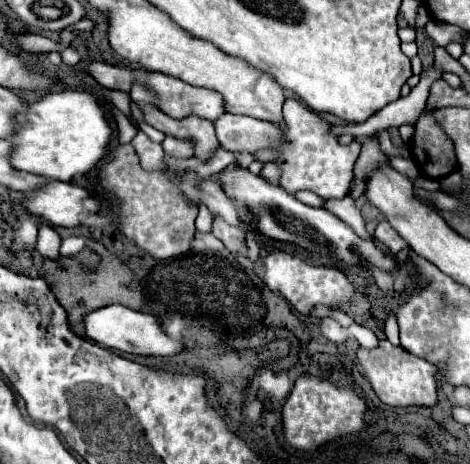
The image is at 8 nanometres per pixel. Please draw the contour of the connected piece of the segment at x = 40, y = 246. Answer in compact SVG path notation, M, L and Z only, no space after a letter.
M41 225L39 227L39 241L37 241L37 251L51 259L51 261L57 261L61 255L59 255L59 247L61 247L61 239L57 235L57 231L49 225Z

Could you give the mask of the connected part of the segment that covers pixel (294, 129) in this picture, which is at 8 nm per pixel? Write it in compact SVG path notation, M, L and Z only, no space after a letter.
M295 97L285 99L283 103L283 123L285 127L281 127L281 131L285 143L279 143L275 147L277 159L273 161L281 169L279 185L287 193L307 189L323 199L343 199L345 195L349 195L353 165L361 153L361 143L353 141L349 145L341 145L339 137L331 131L331 125Z

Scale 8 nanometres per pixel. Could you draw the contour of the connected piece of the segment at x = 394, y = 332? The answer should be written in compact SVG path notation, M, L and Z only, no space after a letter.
M389 313L385 321L384 332L386 338L395 346L400 345L399 340L399 327L397 324L396 316L393 313Z

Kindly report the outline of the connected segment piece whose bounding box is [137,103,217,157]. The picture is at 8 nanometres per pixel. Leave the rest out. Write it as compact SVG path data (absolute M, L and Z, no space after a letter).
M137 103L137 107L143 113L143 121L153 125L155 129L163 133L171 133L179 139L189 139L195 143L195 157L209 157L209 151L215 149L217 137L213 123L207 119L201 119L197 115L187 115L183 119L171 119L165 113L159 113L149 103Z

